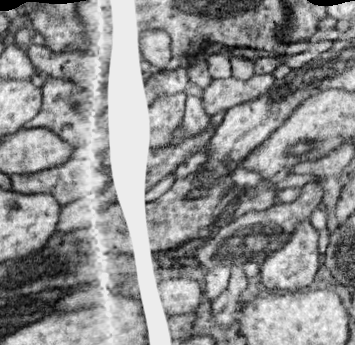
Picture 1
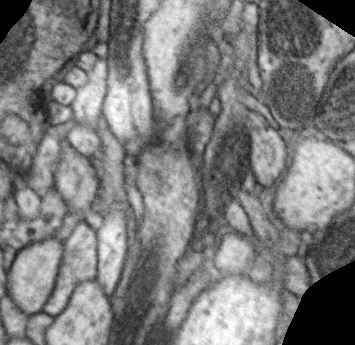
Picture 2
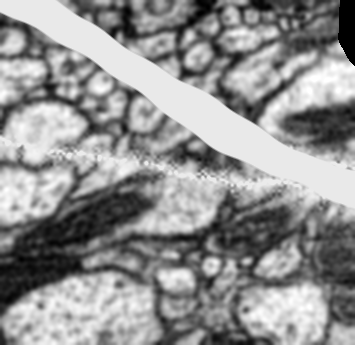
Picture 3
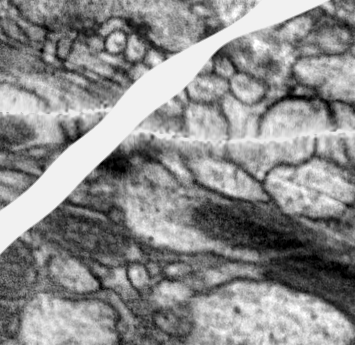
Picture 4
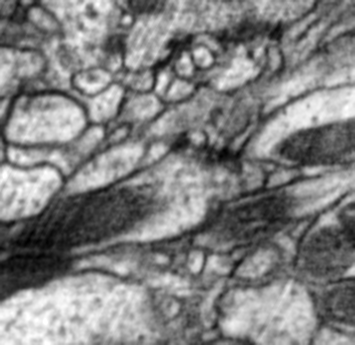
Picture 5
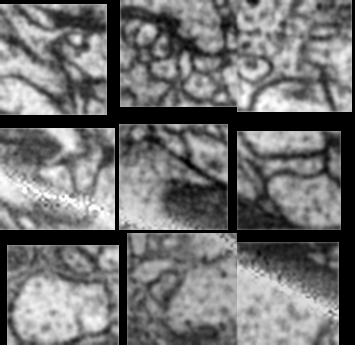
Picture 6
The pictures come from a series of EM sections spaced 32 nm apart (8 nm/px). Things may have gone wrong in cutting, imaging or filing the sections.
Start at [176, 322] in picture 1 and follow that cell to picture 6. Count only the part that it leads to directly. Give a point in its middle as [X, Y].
[162, 287]

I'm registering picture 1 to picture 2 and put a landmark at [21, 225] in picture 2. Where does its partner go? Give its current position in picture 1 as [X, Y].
[69, 114]

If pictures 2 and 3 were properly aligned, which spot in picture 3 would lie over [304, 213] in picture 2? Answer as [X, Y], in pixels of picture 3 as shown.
[250, 314]

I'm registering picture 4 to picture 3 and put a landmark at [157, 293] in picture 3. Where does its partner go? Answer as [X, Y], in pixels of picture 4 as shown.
[193, 307]

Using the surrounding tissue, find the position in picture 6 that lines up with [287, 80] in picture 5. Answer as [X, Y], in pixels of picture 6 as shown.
[47, 70]

